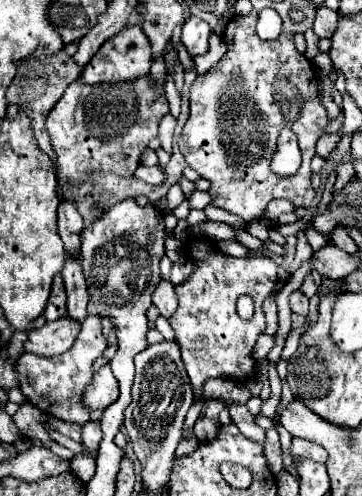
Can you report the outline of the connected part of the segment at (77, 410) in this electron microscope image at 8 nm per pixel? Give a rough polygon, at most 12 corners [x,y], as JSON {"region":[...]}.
{"region":[[88,314],[74,346],[56,358],[22,354],[30,404],[86,424],[82,392],[106,350],[100,316]]}

